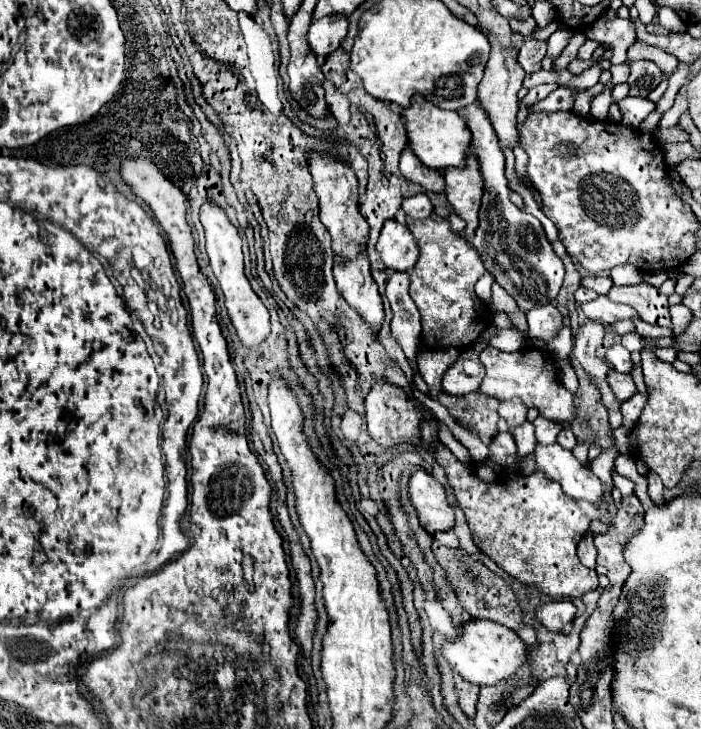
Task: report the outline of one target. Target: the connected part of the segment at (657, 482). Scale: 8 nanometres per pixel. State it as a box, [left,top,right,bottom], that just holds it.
[646,471,665,505]

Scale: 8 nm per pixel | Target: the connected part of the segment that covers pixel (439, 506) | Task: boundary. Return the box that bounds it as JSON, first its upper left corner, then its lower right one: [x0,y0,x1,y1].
[409,469,455,533]

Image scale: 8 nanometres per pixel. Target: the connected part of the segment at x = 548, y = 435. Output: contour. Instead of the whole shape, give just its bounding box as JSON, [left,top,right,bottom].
[533,415,561,445]

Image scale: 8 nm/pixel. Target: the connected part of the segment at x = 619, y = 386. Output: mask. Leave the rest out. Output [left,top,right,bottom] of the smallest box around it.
[609,369,637,401]

